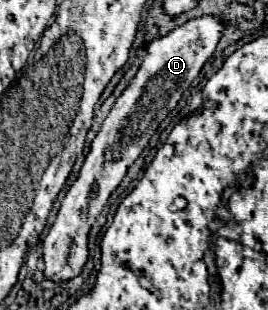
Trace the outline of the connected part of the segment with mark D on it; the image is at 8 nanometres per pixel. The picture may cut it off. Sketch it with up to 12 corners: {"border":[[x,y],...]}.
{"border":[[227,20],[153,40],[91,142],[43,240],[45,276],[75,278],[87,234]]}

